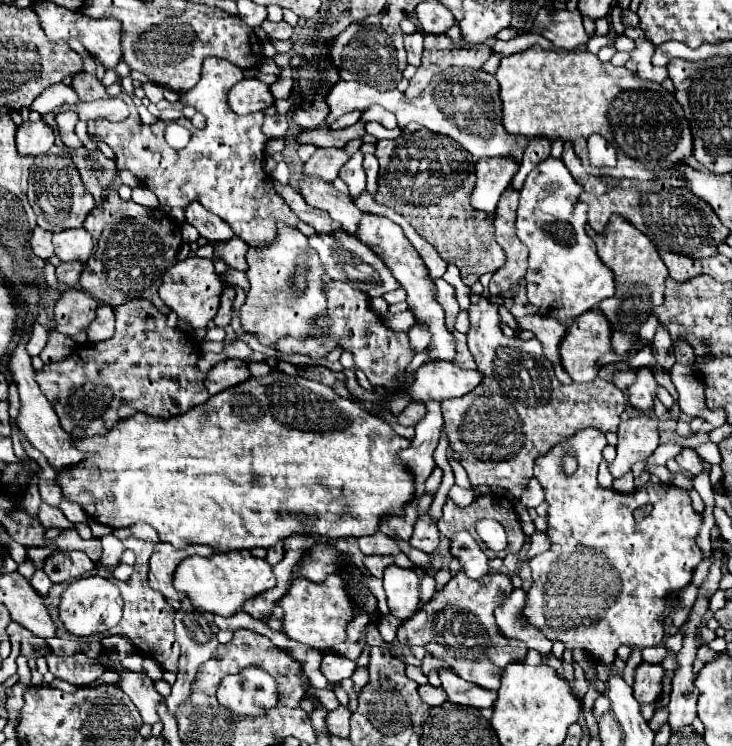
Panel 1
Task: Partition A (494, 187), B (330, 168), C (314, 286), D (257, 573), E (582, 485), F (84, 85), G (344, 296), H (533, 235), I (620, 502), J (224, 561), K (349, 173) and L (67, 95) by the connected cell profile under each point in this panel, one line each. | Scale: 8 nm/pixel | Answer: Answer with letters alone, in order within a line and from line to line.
A
B
C
D J
E I
F
G
H
K
L

